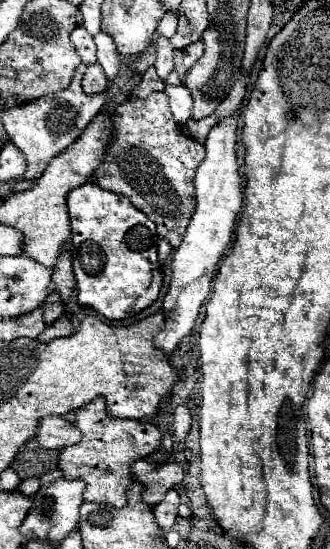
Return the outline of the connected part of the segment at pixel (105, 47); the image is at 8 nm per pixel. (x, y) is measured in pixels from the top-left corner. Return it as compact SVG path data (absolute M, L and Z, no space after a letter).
M100 31L97 34L97 57L99 57L99 63L103 65L105 73L107 73L107 79L109 83L115 79L115 75L119 73L119 53L115 51L115 45L113 41L109 39L109 35L103 35L103 32Z

